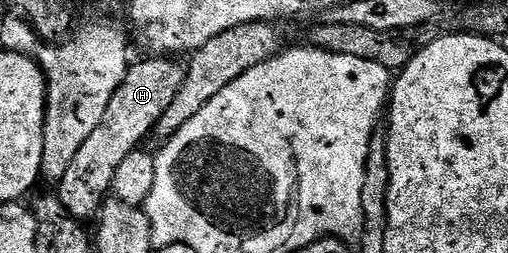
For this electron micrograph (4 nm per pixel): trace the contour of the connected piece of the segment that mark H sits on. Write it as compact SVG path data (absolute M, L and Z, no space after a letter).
M146 56L143 62L135 61L129 66L122 75L120 88L116 88L104 112L97 115L96 121L89 127L90 135L79 144L78 151L71 156L70 163L67 164L66 171L63 172L62 179L58 182L56 197L62 201L67 212L79 222L86 224L89 223L89 218L99 217L104 206L102 201L105 200L106 194L108 198L113 191L116 172L120 169L120 164L124 164L124 160L128 160L128 156L132 156L132 152L145 143L142 142L145 138L149 139L153 135L155 124L164 116L164 112L168 112L172 100L176 100L176 92L180 92L186 80L183 63L178 62L181 61L170 56Z

